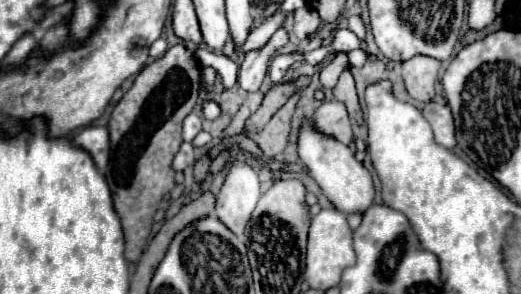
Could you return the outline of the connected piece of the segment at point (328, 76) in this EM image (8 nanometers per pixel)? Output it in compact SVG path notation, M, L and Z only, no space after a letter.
M338 52L336 58L322 68L322 72L320 72L320 82L322 82L322 86L324 86L326 90L332 90L332 88L336 86L336 80L338 80L338 76L340 76L342 70L344 70L344 62L348 62L348 56L346 56L344 52Z

